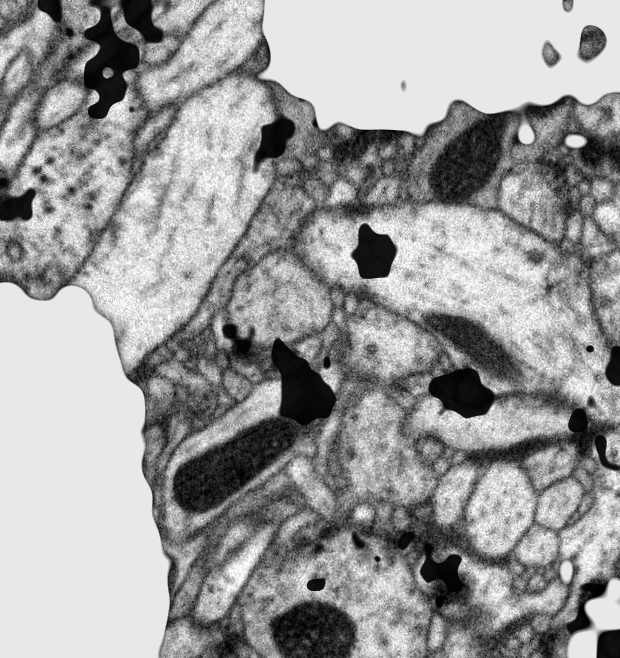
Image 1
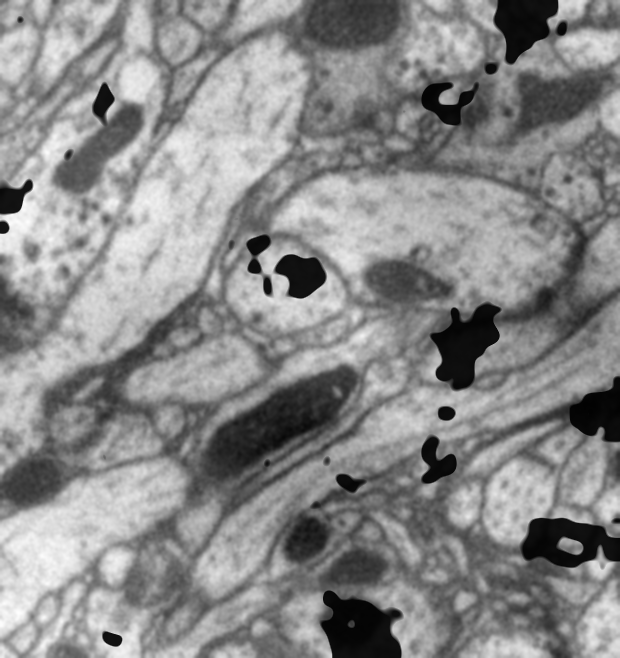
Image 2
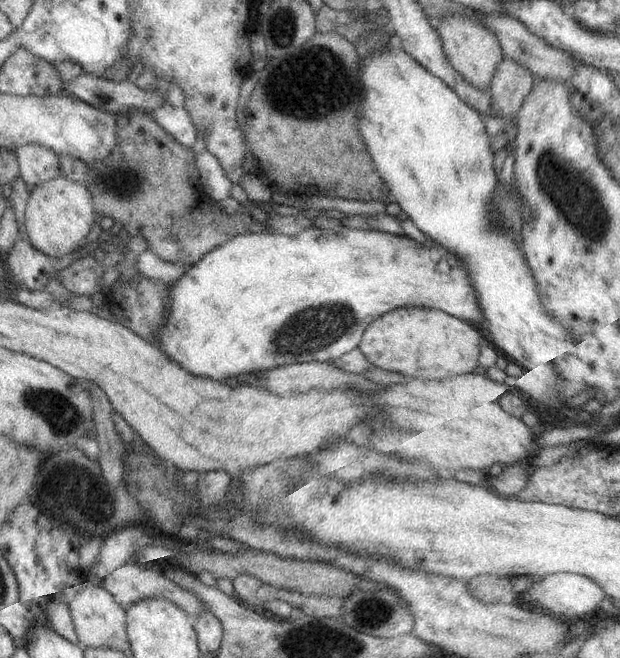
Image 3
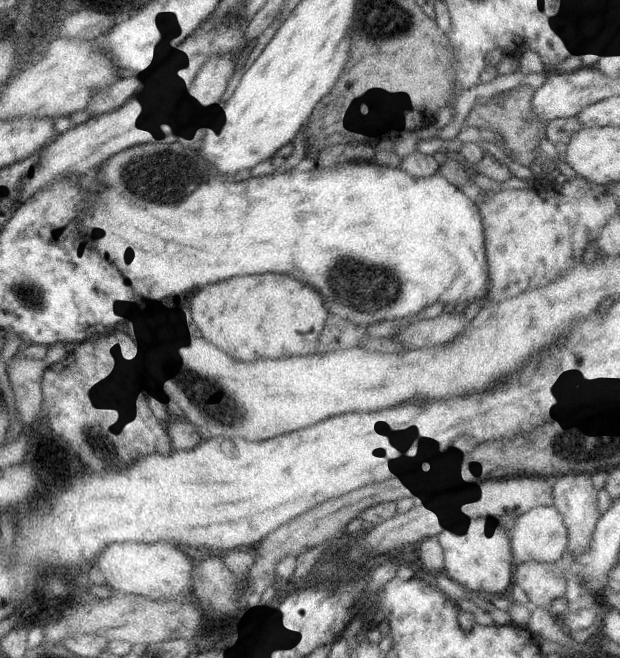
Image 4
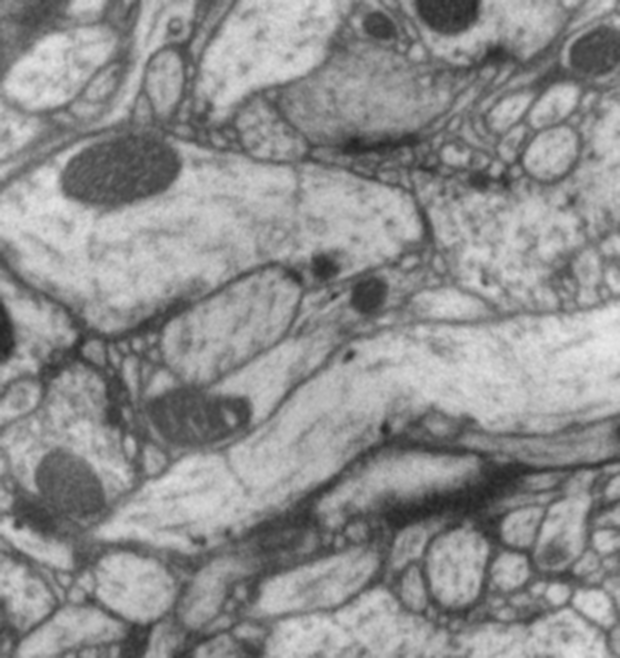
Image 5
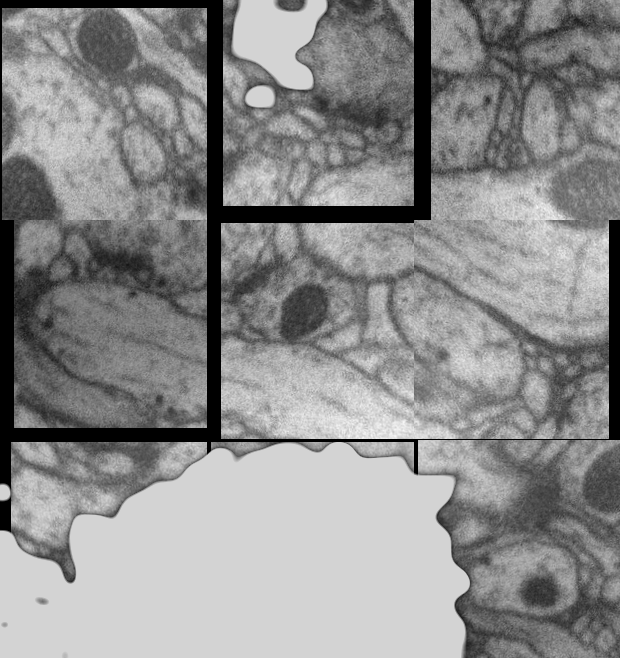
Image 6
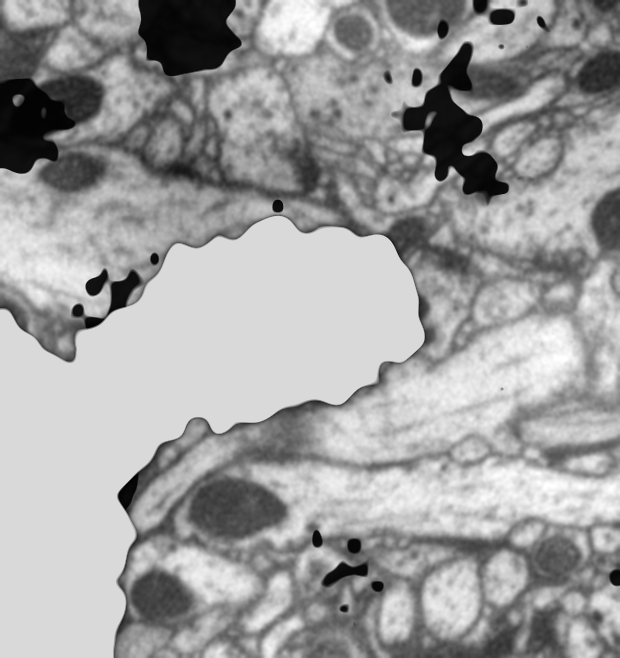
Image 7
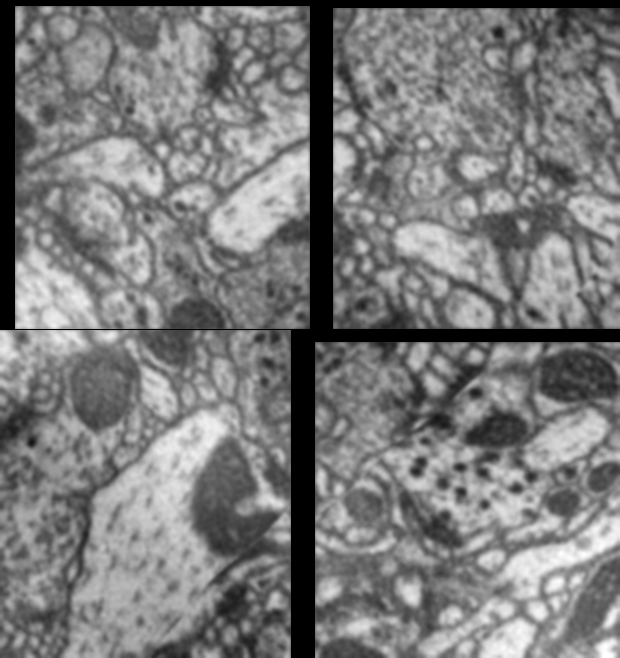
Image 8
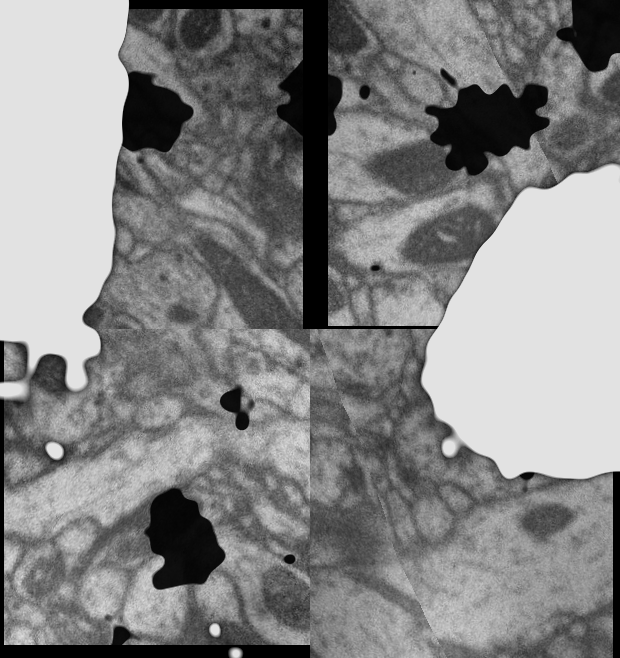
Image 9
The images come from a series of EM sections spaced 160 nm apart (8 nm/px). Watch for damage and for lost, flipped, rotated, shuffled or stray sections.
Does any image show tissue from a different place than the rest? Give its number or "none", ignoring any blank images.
8

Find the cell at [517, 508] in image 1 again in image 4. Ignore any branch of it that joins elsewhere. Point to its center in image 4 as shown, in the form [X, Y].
[476, 553]

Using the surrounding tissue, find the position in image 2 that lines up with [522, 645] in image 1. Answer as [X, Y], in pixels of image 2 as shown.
[552, 624]

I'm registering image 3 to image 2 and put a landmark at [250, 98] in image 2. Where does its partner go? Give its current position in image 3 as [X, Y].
[437, 157]

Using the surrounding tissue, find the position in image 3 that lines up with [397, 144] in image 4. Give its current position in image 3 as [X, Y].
[292, 206]

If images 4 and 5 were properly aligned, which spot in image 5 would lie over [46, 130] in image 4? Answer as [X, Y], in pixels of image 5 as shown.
[0, 139]

